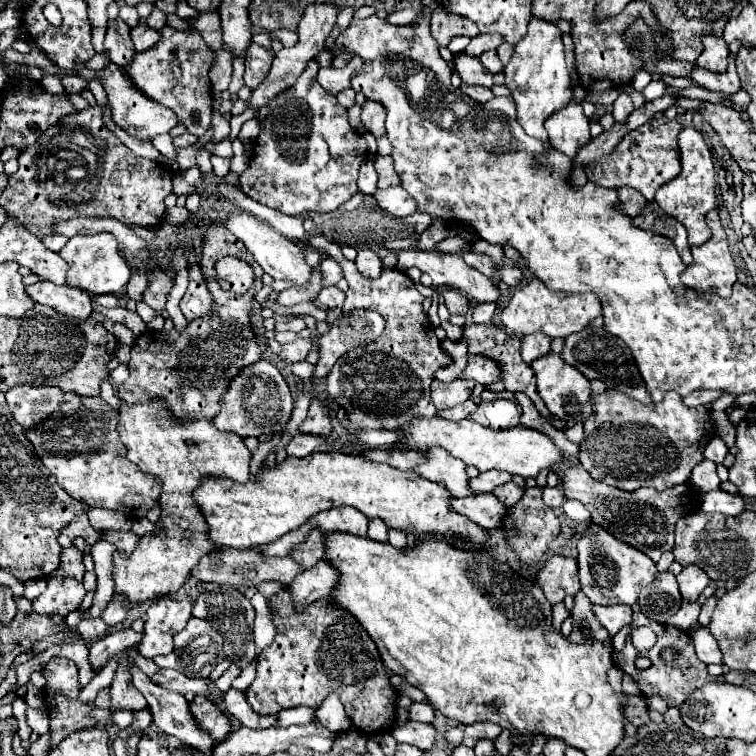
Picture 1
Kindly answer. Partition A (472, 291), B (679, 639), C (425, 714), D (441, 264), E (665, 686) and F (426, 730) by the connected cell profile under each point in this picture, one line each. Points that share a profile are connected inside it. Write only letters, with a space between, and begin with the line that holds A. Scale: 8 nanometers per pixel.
A D
B E
C
F

